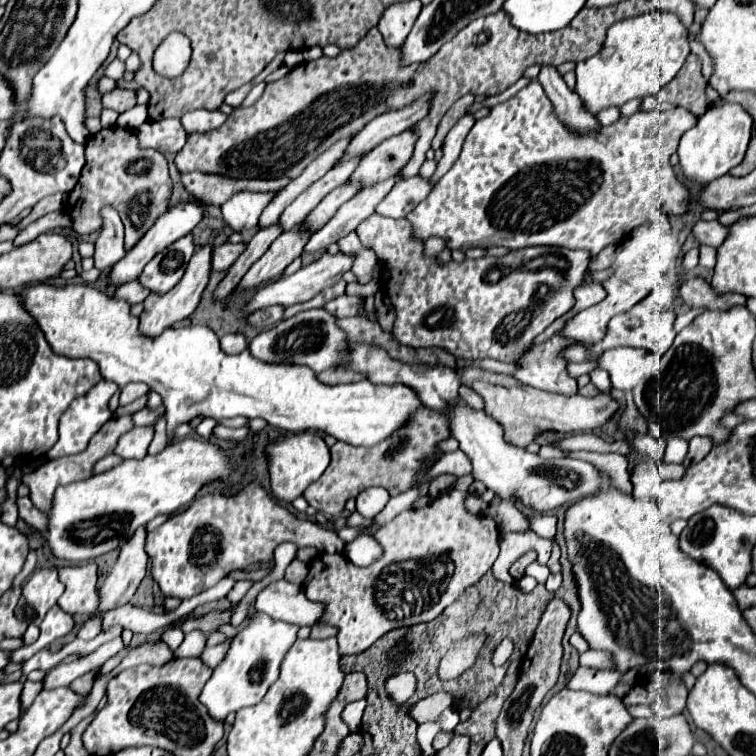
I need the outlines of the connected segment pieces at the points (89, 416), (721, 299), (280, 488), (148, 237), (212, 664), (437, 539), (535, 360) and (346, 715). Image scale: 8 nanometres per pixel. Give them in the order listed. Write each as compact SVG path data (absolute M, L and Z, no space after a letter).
M99 381L85 397L79 397L77 401L73 401L73 405L69 405L69 409L63 413L63 417L59 421L59 441L51 447L47 457L57 459L57 457L75 455L75 453L83 451L87 447L89 439L101 429L101 425L111 419L111 409L107 403L117 389L119 387L113 381Z
M703 277L687 279L679 285L679 295L689 309L729 309L733 305L745 305L745 295L741 293L717 293L711 283Z
M297 433L293 437L275 441L267 447L267 455L269 455L269 473L271 473L271 493L281 503L291 503L299 495L303 495L303 491L311 483L315 483L329 465L329 447L323 441L323 437L315 433Z
M197 201L179 203L179 205L171 207L167 213L163 213L163 215L155 221L155 225L139 239L139 243L137 243L135 247L131 247L121 261L117 261L117 263L113 265L113 269L111 269L109 277L107 277L107 283L119 287L119 285L125 285L125 283L129 283L129 281L133 281L133 279L139 279L139 275L143 273L143 267L145 267L157 253L161 253L161 249L165 249L165 247L171 245L173 241L185 237L187 233L191 233L191 229L201 221L201 217L203 217L203 209L201 209L201 205L199 205Z
M227 638L223 643L215 647L205 647L201 654L202 661L207 664L210 668L214 669L225 657L232 638Z
M451 489L423 509L409 509L399 513L391 523L375 533L377 541L385 547L385 555L369 567L357 567L341 553L319 553L309 563L305 595L311 601L323 605L323 615L319 623L339 629L337 639L341 655L363 653L387 631L433 621L445 607L449 607L459 597L459 593L463 593L469 585L475 585L493 567L499 555L497 523L491 517L469 513L463 507L463 499L465 493Z
M553 335L547 343L533 347L529 353L525 353L519 359L521 369L515 373L515 377L531 387L563 393L563 395L575 395L577 393L577 381L569 377L565 371L567 361L559 357L559 351L573 341L563 339L559 335Z
M365 699L353 701L353 703L349 703L349 705L343 709L341 719L343 719L343 721L349 725L349 729L351 729L351 731L359 731L363 709L365 709Z

